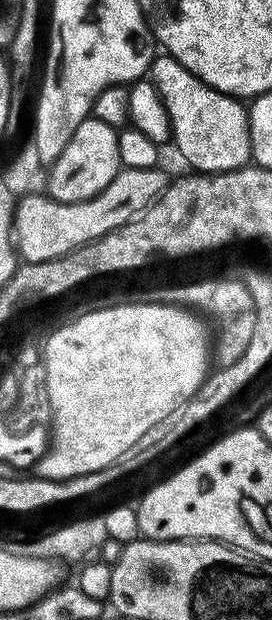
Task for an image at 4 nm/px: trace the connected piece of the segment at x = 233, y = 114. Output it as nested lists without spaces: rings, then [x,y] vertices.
[[[167,54],[157,55],[153,59],[150,79],[168,112],[168,125],[172,128],[171,143],[176,144],[181,158],[192,167],[189,169],[200,174],[219,174],[232,171],[227,164],[237,164],[242,169],[246,162],[252,160],[252,139],[248,133],[248,114],[245,105],[240,105],[243,103],[237,97],[224,95],[218,89],[204,84],[190,70],[181,66],[174,57]]]

